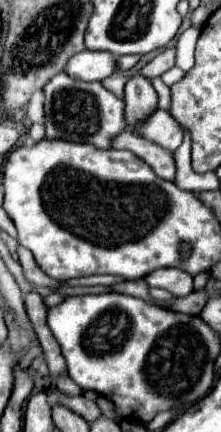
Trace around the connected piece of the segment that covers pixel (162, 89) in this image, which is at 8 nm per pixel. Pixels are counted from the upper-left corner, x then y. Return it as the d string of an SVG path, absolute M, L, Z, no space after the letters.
M153 78L151 84L153 84L155 92L159 94L159 108L169 110L169 106L171 106L171 88L167 84L163 84L161 78Z

